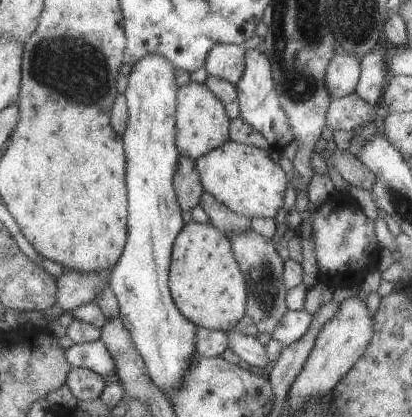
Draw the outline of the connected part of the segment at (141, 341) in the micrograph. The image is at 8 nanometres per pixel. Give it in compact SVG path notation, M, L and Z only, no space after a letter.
M153 54L139 59L132 66L132 72L129 75L124 93L128 103L127 131L123 134L127 159L128 232L123 253L109 273L109 285L117 296L120 318L125 329L129 331L135 347L141 353L151 381L154 381L166 396L183 385L185 373L191 366L191 355L196 353L195 341L197 341L198 329L198 326L177 309L169 287L173 244L185 223L173 187L173 177L178 168L178 156L180 155L175 143L176 93L179 89L177 79L175 79L175 70L173 63L167 61L163 55Z

